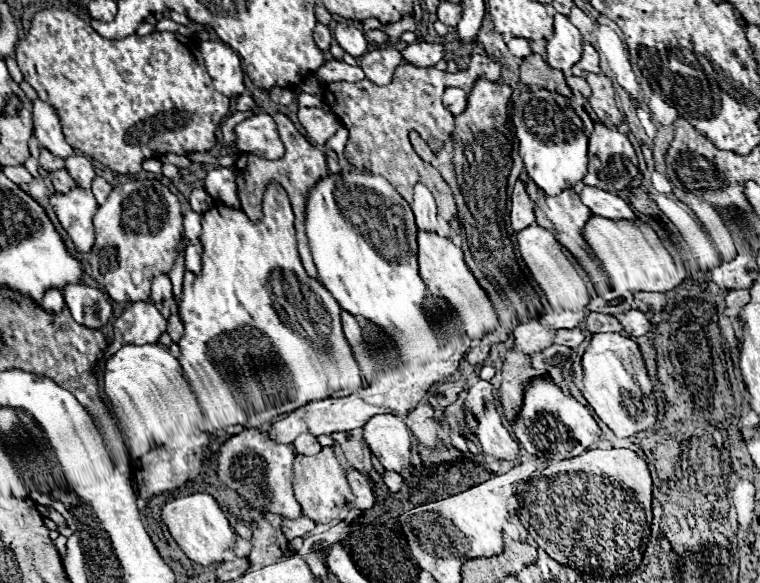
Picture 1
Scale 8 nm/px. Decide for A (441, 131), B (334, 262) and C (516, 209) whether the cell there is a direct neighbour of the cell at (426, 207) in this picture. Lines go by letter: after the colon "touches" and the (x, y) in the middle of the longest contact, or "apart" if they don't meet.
A: touches (429, 191)
B: touches (413, 213)
C: apart

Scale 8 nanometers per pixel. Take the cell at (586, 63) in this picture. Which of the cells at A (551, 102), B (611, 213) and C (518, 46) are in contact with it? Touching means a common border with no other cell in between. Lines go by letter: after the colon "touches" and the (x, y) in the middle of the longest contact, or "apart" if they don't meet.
A: apart
B: apart
C: apart

